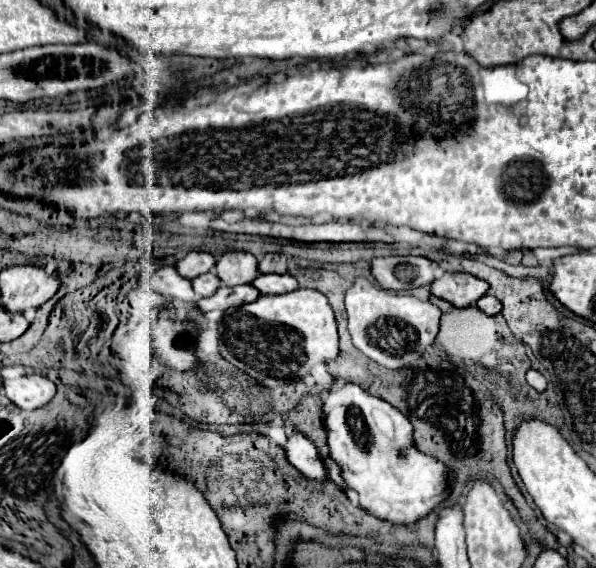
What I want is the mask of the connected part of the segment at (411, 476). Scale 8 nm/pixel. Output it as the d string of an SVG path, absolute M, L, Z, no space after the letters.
M346 384L342 390L332 390L324 398L324 426L328 432L330 456L338 462L344 482L360 494L360 508L368 514L388 520L392 524L416 524L416 520L426 518L434 508L438 508L450 496L450 482L454 480L454 472L442 464L438 458L424 454L416 448L412 440L414 426L412 422L392 404L382 398L370 396L356 384Z

